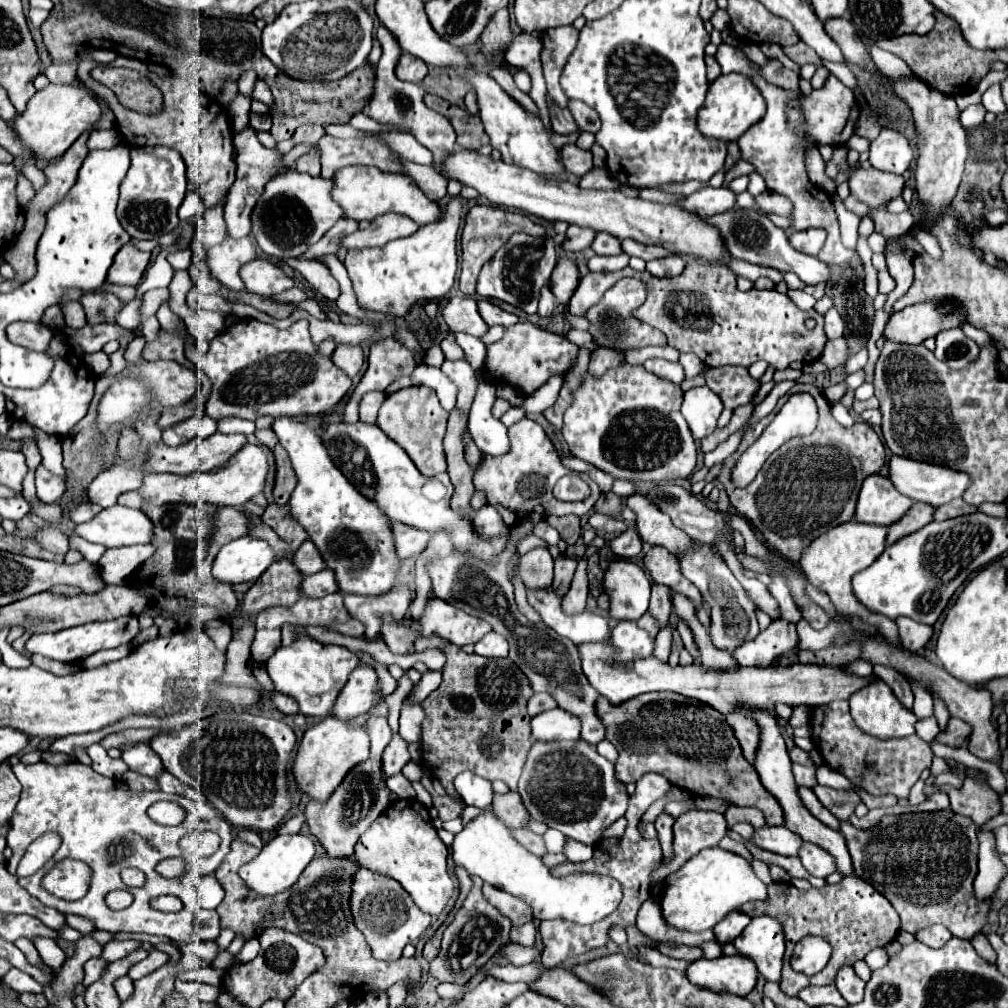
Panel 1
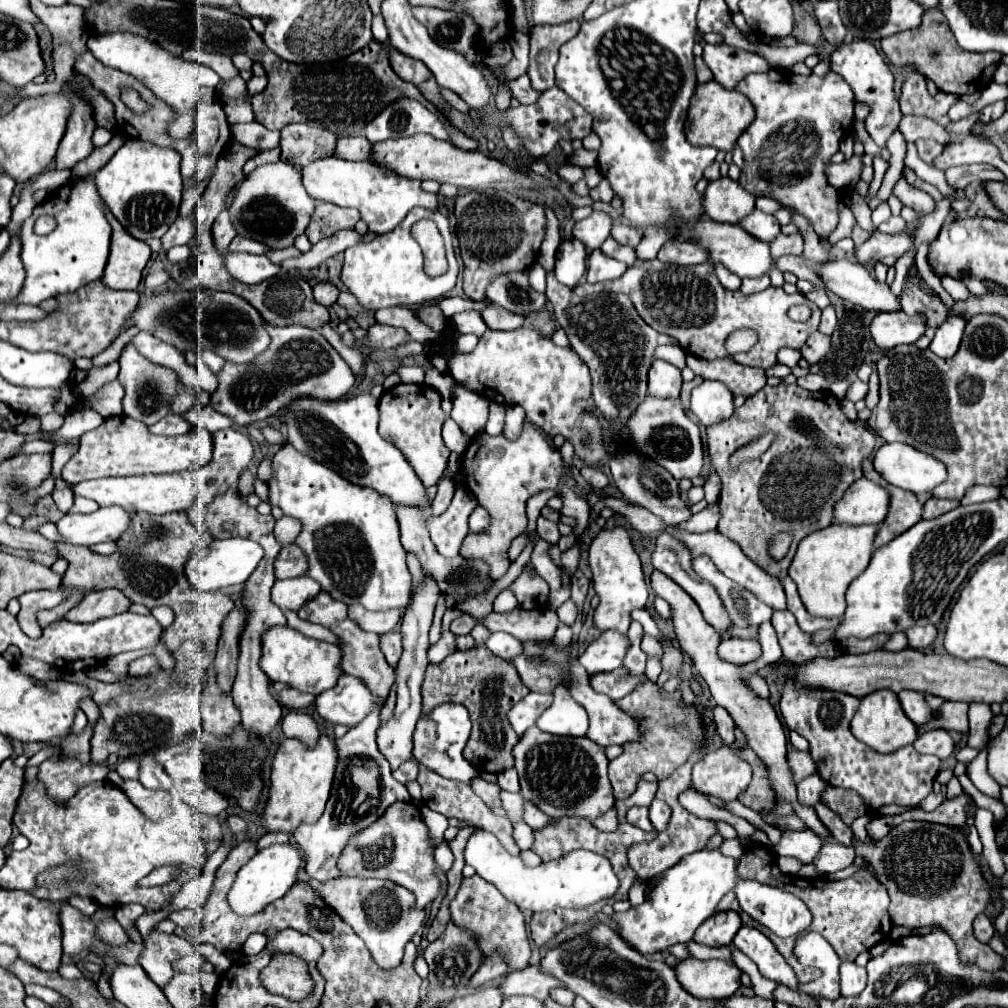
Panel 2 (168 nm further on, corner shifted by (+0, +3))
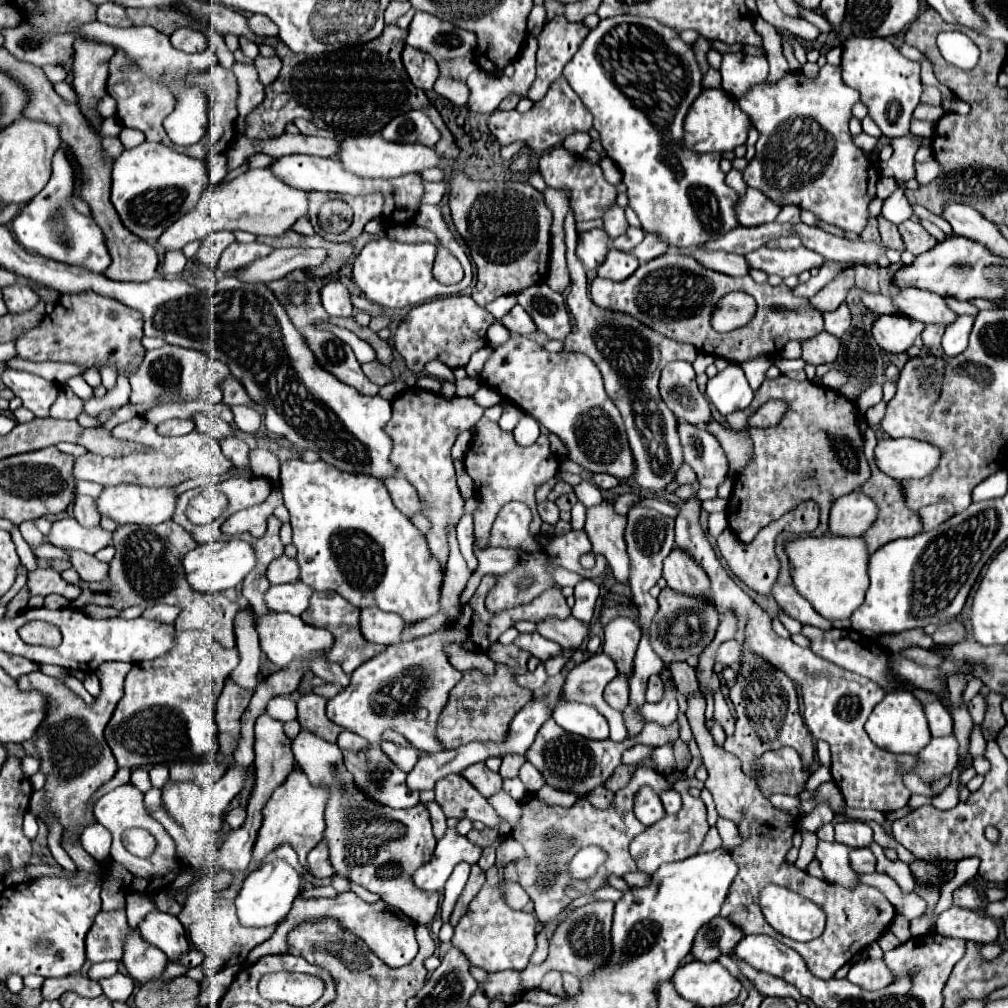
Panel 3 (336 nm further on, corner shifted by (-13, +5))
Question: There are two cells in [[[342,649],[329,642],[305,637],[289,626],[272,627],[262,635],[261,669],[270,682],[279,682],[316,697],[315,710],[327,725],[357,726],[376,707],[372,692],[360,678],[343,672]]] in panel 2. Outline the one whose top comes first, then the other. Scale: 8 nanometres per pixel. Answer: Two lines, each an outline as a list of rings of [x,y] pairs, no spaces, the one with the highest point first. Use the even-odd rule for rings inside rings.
[[[289,626],[272,627],[262,635],[260,666],[271,683],[278,681],[317,698],[323,691],[335,687],[340,675],[343,674],[341,662],[340,646],[305,637],[302,632]]]
[[[343,672],[335,687],[323,691],[314,702],[327,725],[357,726],[376,707],[372,692],[360,678]]]

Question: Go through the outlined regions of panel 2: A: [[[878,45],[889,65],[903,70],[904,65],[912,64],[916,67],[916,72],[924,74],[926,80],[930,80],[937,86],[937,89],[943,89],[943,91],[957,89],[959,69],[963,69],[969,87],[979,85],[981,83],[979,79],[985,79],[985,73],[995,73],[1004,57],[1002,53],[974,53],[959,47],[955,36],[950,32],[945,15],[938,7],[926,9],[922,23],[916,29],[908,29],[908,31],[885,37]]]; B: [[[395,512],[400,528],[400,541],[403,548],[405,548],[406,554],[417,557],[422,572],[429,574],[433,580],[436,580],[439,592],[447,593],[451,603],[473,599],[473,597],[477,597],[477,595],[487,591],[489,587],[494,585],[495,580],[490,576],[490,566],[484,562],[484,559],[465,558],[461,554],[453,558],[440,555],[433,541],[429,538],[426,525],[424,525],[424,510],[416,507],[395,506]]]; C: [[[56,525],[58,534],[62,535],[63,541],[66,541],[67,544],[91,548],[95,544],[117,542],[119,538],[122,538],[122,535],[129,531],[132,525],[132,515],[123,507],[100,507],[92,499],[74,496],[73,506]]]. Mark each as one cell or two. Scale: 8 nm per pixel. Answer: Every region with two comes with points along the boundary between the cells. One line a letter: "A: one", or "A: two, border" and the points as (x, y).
A: one
B: one
C: two, border (100, 507), (88, 513), (68, 514)

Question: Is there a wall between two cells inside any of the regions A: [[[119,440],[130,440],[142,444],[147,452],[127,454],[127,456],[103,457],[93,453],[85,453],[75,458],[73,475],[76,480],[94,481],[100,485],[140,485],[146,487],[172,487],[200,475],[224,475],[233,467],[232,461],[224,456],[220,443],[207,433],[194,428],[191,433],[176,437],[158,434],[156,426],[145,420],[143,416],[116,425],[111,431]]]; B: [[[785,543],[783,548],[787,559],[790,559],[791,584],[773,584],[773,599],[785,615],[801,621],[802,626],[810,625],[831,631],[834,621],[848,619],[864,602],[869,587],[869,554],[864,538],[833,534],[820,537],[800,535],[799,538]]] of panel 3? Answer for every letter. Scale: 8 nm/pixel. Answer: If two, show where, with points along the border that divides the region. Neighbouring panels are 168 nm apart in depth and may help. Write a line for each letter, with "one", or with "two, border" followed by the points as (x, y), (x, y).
A: one
B: two, border (791, 583), (795, 590), (818, 613), (832, 622)

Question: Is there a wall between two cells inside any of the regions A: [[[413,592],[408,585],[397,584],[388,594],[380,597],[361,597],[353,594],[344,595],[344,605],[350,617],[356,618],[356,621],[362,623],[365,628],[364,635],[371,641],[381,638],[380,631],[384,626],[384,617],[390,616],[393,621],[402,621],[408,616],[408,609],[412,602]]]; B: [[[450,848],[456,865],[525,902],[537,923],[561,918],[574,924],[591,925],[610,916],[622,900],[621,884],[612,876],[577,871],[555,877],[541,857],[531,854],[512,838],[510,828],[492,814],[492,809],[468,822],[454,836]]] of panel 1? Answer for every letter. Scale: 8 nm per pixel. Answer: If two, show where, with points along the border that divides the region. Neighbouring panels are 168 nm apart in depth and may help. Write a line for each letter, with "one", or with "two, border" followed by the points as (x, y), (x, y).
A: one
B: one

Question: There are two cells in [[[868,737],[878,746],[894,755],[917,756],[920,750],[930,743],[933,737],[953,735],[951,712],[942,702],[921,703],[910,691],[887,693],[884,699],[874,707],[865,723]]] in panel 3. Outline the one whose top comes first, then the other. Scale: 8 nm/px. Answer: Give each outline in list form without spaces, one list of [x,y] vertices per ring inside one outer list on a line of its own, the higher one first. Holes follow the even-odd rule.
[[[910,691],[887,693],[866,720],[865,730],[868,737],[888,753],[898,756],[917,756],[920,750],[933,739],[923,706],[924,704]]]
[[[925,702],[923,708],[925,709],[932,738],[953,735],[952,714],[942,702]]]

